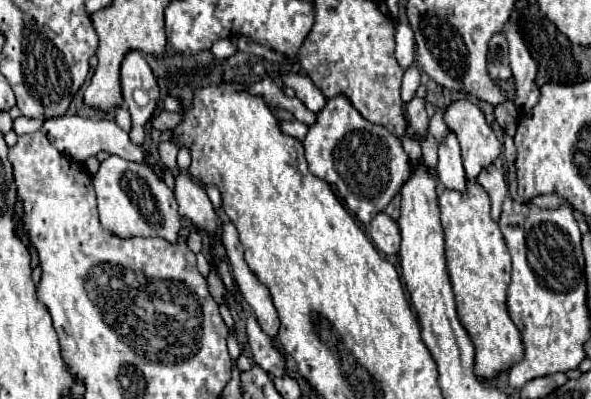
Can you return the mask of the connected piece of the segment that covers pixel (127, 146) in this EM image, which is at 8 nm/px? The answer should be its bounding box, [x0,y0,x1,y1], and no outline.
[42,116,144,162]

